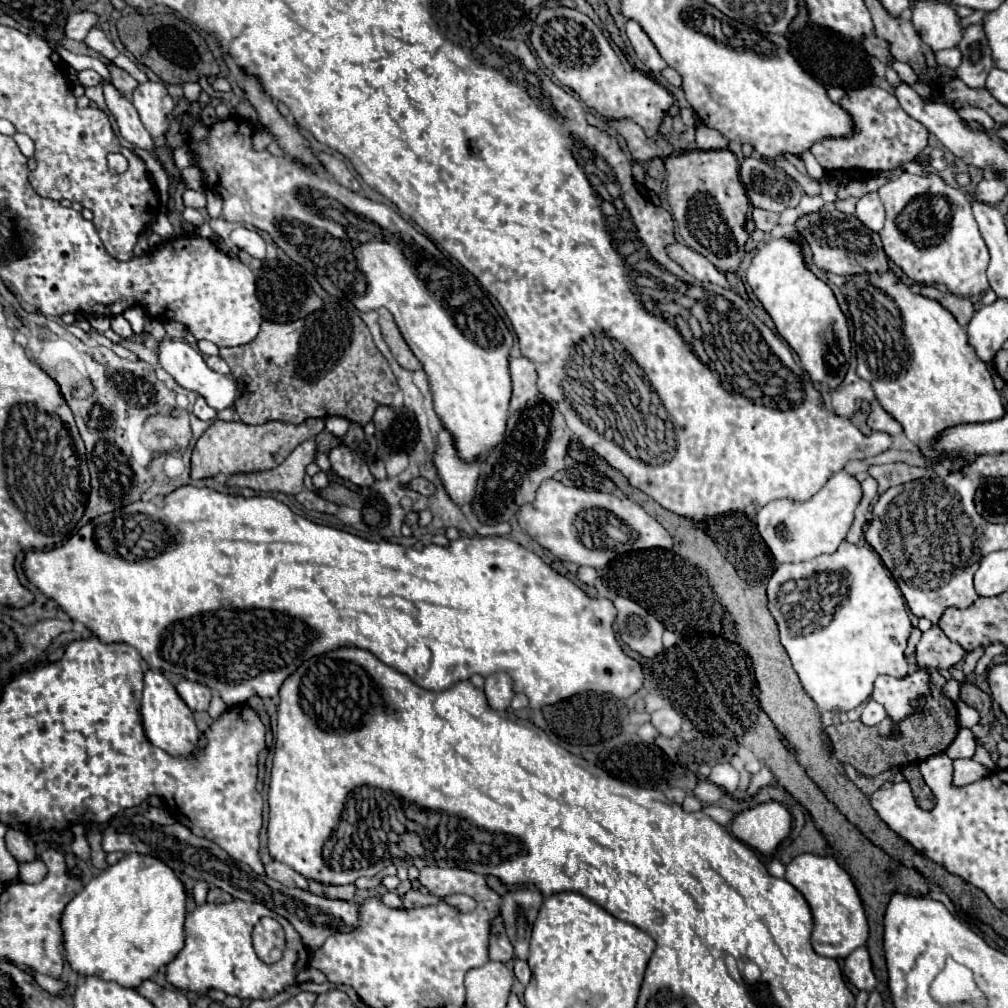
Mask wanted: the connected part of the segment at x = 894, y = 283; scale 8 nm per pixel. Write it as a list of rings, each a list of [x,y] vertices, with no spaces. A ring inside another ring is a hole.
[[[885,270],[881,276],[847,276],[841,292],[847,298],[855,326],[853,340],[857,352],[857,376],[871,382],[881,406],[903,426],[907,438],[921,450],[929,450],[937,434],[949,426],[989,422],[1005,414],[1005,404],[993,386],[991,372],[967,344],[967,334],[957,324],[955,316],[937,304],[937,300],[913,294],[893,270]]]

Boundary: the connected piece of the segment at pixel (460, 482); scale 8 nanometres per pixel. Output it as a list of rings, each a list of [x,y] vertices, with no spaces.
[[[441,428],[437,434],[433,466],[445,486],[445,492],[457,506],[473,504],[481,460],[473,460],[473,462],[461,460],[455,448],[455,440],[451,432],[447,432],[445,428]]]

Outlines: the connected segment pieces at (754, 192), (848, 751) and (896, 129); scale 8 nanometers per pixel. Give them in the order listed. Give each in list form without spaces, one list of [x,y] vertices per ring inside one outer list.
[[[753,156],[743,158],[739,164],[739,176],[747,190],[749,202],[755,208],[781,214],[787,208],[797,208],[801,200],[799,184],[765,160]]]
[[[931,670],[931,688],[933,688],[933,694],[923,700],[925,710],[905,718],[903,722],[907,722],[907,724],[897,726],[903,732],[901,740],[887,738],[891,734],[891,730],[895,730],[895,724],[891,720],[883,720],[881,724],[877,724],[873,728],[865,726],[861,720],[827,726],[825,734],[831,740],[835,758],[851,764],[861,776],[873,778],[873,776],[881,774],[883,770],[891,770],[891,768],[899,770],[907,764],[919,764],[921,760],[927,760],[929,756],[945,752],[945,748],[955,740],[955,736],[959,732],[957,704],[943,694],[943,676],[937,670]]]
[[[863,86],[859,90],[847,90],[839,100],[841,108],[849,112],[853,122],[853,134],[845,138],[825,138],[809,150],[827,174],[841,172],[877,172],[893,170],[905,162],[915,160],[927,148],[927,128],[913,120],[897,102],[891,92],[885,92],[877,86]]]

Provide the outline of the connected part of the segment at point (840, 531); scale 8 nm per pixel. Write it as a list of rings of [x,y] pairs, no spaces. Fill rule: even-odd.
[[[841,470],[811,500],[807,500],[803,504],[797,504],[791,500],[775,500],[775,502],[769,502],[767,506],[763,506],[761,512],[757,512],[757,520],[755,520],[757,532],[761,534],[763,542],[767,544],[767,548],[777,564],[805,562],[805,560],[811,560],[821,554],[833,554],[839,548],[839,544],[845,540],[845,534],[847,534],[849,526],[853,524],[853,512],[855,512],[859,500],[861,500],[861,484],[853,476],[849,476],[845,470]]]

